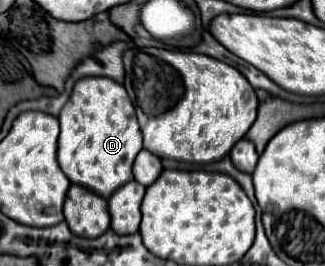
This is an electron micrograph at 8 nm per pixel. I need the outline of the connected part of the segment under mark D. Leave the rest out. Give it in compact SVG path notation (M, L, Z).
M108 77L78 79L60 113L62 137L58 137L58 163L70 183L82 185L108 199L118 187L134 179L132 163L142 149L142 133L124 85Z

